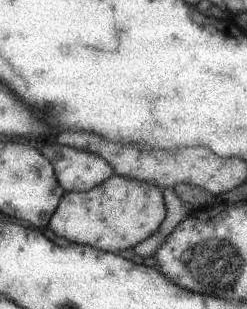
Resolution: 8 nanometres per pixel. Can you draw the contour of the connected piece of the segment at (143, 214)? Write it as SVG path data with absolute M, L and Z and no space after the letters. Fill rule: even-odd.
M113 173L89 191L64 193L46 227L73 243L119 253L155 233L165 213L159 187Z

